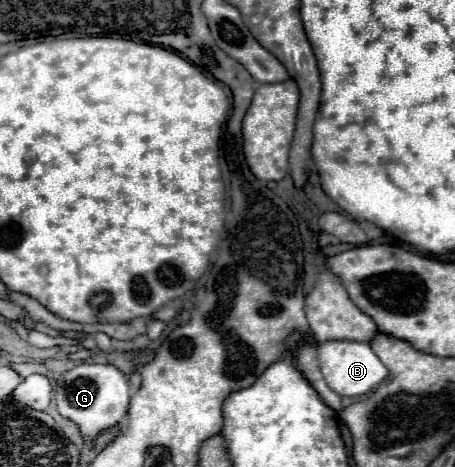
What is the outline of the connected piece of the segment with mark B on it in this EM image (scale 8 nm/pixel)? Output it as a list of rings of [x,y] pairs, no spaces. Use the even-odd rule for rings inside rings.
[[[326,341],[318,347],[318,361],[328,387],[344,397],[364,395],[382,383],[388,375],[388,369],[364,341]]]

